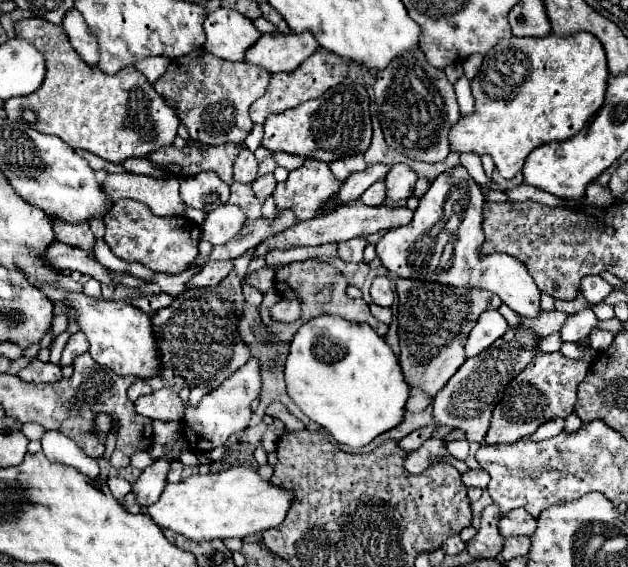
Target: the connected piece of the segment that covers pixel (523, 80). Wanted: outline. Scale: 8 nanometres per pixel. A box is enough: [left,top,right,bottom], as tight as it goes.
[450,33,608,179]

